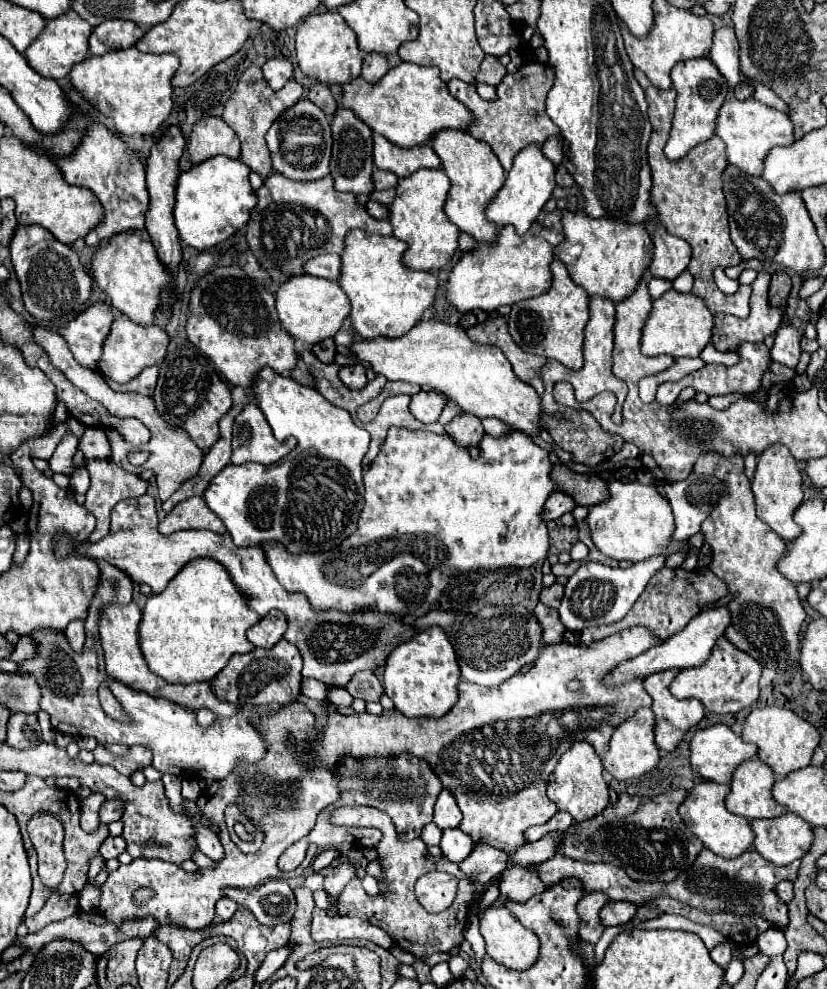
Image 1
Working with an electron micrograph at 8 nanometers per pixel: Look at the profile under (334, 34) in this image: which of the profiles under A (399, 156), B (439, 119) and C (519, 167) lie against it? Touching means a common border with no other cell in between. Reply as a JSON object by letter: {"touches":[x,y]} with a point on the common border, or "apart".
{"A":"apart","B":{"touches":[350,81]},"C":"apart"}

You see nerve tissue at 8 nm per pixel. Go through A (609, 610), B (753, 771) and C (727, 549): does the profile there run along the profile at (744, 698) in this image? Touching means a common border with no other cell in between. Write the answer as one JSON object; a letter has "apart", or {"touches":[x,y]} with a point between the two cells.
{"A":"apart","B":"apart","C":{"touches":[743,651]}}

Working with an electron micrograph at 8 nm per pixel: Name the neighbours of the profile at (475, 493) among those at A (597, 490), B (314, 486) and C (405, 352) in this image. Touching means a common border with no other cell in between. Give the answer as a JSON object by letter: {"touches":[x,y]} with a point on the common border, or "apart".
{"A":{"touches":[551,477]},"B":{"touches":[340,542]},"C":{"touches":[523,432]}}

